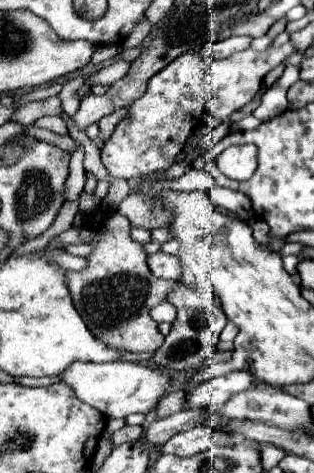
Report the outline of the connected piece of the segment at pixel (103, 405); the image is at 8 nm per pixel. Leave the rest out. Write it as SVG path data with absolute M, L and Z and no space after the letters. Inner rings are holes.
M73 362L63 374L61 380L67 382L77 398L97 408L107 418L125 418L127 414L141 412L149 414L155 410L161 396L167 394L173 376L167 370L157 366L143 366L137 362L105 362L105 364L91 364L91 362Z

